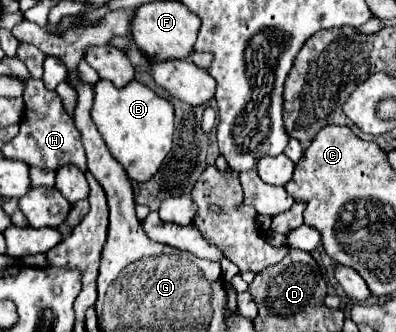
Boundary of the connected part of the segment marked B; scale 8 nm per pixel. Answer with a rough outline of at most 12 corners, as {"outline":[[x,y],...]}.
{"outline":[[95,84],[91,118],[135,182],[173,146],[173,104]]}

